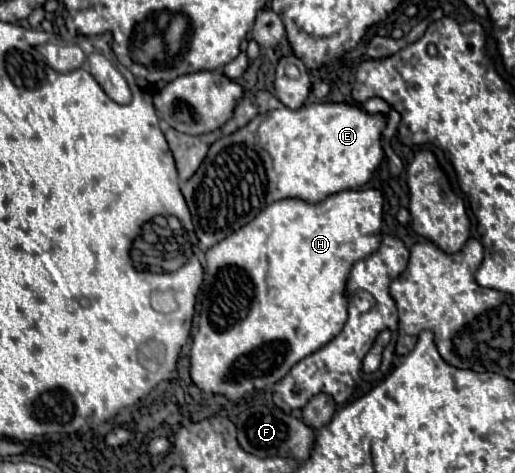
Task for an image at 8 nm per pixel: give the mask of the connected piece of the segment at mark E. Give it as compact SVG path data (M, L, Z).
M345 102L303 104L297 110L277 108L255 116L247 126L235 134L219 138L211 148L199 170L181 184L181 192L193 216L195 234L201 250L209 250L247 222L251 222L267 204L283 198L301 198L305 202L321 202L339 190L361 188L383 160L381 132L387 126L385 114L369 114L363 108Z

